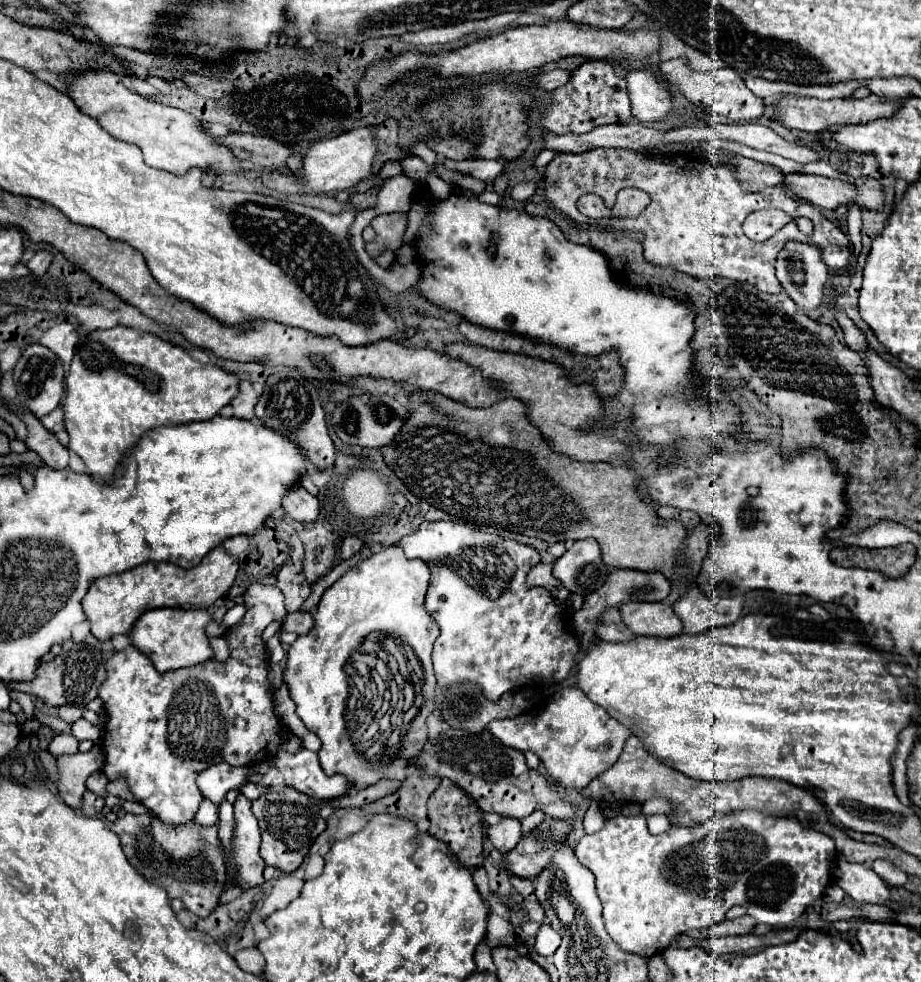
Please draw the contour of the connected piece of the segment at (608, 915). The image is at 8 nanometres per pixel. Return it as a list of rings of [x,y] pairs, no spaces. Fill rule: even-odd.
[[[654,798],[652,802],[644,802],[642,804],[642,810],[638,816],[616,816],[616,818],[610,818],[606,820],[606,826],[596,832],[596,834],[588,834],[584,836],[580,842],[578,842],[578,860],[582,862],[582,866],[586,866],[594,876],[596,876],[596,892],[598,892],[598,898],[604,906],[604,926],[606,926],[606,932],[610,934],[610,938],[618,944],[620,950],[624,952],[630,952],[630,954],[638,954],[638,956],[654,956],[660,954],[662,950],[668,948],[668,944],[678,936],[678,934],[684,934],[692,928],[710,928],[718,922],[724,920],[724,914],[728,912],[728,908],[732,906],[744,906],[746,908],[746,914],[752,916],[756,922],[760,924],[770,924],[770,926],[776,926],[776,928],[786,928],[786,926],[792,926],[804,912],[810,904],[814,904],[816,900],[820,900],[824,896],[824,890],[828,888],[828,884],[832,884],[832,876],[830,876],[830,868],[834,864],[834,858],[836,858],[836,844],[834,844],[834,838],[822,834],[822,832],[816,832],[812,828],[806,828],[802,826],[802,822],[794,816],[790,818],[768,818],[766,814],[756,814],[756,810],[742,810],[742,812],[734,812],[722,820],[708,820],[706,824],[702,826],[694,826],[694,828],[686,828],[686,826],[670,826],[670,830],[666,830],[664,834],[660,836],[654,836],[648,832],[648,826],[646,826],[646,820],[648,816],[652,814],[670,814],[672,812],[672,806],[668,800],[664,798]]]

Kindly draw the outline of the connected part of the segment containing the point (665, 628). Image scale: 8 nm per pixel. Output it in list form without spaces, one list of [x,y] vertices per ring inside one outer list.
[[[626,602],[622,608],[622,620],[636,636],[674,638],[684,634],[682,620],[664,602]]]

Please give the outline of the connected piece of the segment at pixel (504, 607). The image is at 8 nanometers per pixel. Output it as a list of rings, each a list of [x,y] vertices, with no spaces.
[[[422,522],[414,534],[400,540],[400,546],[406,558],[420,558],[426,564],[432,562],[432,602],[436,602],[436,608],[428,610],[428,614],[440,628],[440,636],[434,642],[432,660],[436,680],[442,690],[472,682],[482,688],[488,700],[498,702],[502,694],[514,688],[528,686],[532,682],[558,684],[568,678],[570,670],[578,662],[580,646],[566,628],[568,606],[554,598],[546,588],[526,584],[530,568],[541,560],[536,548],[456,522]]]

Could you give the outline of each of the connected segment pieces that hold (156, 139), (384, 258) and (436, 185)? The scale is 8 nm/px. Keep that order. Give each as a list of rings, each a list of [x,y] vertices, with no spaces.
[[[92,66],[86,74],[82,76],[70,76],[70,98],[76,102],[76,106],[80,106],[82,112],[86,112],[88,116],[96,118],[98,124],[102,124],[102,128],[124,140],[124,142],[132,142],[136,146],[142,148],[144,152],[144,160],[148,166],[152,168],[160,168],[160,170],[166,170],[166,172],[172,172],[172,174],[182,174],[186,176],[192,168],[200,168],[202,172],[206,174],[238,174],[242,172],[242,158],[234,156],[234,152],[220,144],[212,134],[208,134],[204,128],[202,128],[202,122],[198,118],[194,118],[192,114],[184,112],[184,110],[178,110],[178,108],[170,108],[170,106],[164,106],[164,104],[158,104],[154,100],[148,100],[136,92],[130,92],[130,88],[122,82],[122,76],[118,76],[114,70],[106,70],[106,66]]]
[[[386,248],[386,250],[382,250],[382,254],[374,256],[374,262],[376,262],[378,266],[382,266],[382,268],[390,268],[390,266],[396,262],[396,254],[394,254],[394,250]]]
[[[428,176],[428,188],[432,190],[432,198],[436,202],[442,202],[442,200],[450,198],[452,190],[454,190],[450,184],[446,184],[444,180],[440,180],[438,176]]]

